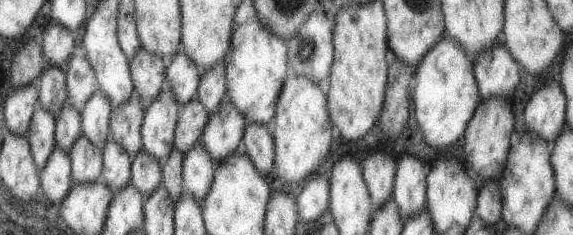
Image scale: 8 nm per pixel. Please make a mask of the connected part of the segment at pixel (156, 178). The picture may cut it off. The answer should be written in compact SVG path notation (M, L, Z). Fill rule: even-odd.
M145 149L138 151L132 159L130 182L145 199L162 183L161 164Z

